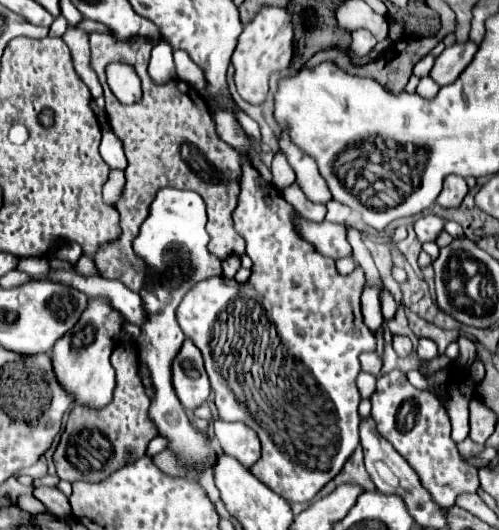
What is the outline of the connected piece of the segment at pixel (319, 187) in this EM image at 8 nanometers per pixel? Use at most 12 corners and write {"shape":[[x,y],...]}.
{"shape":[[281,132],[279,150],[311,202],[327,204],[331,194],[317,164]]}

